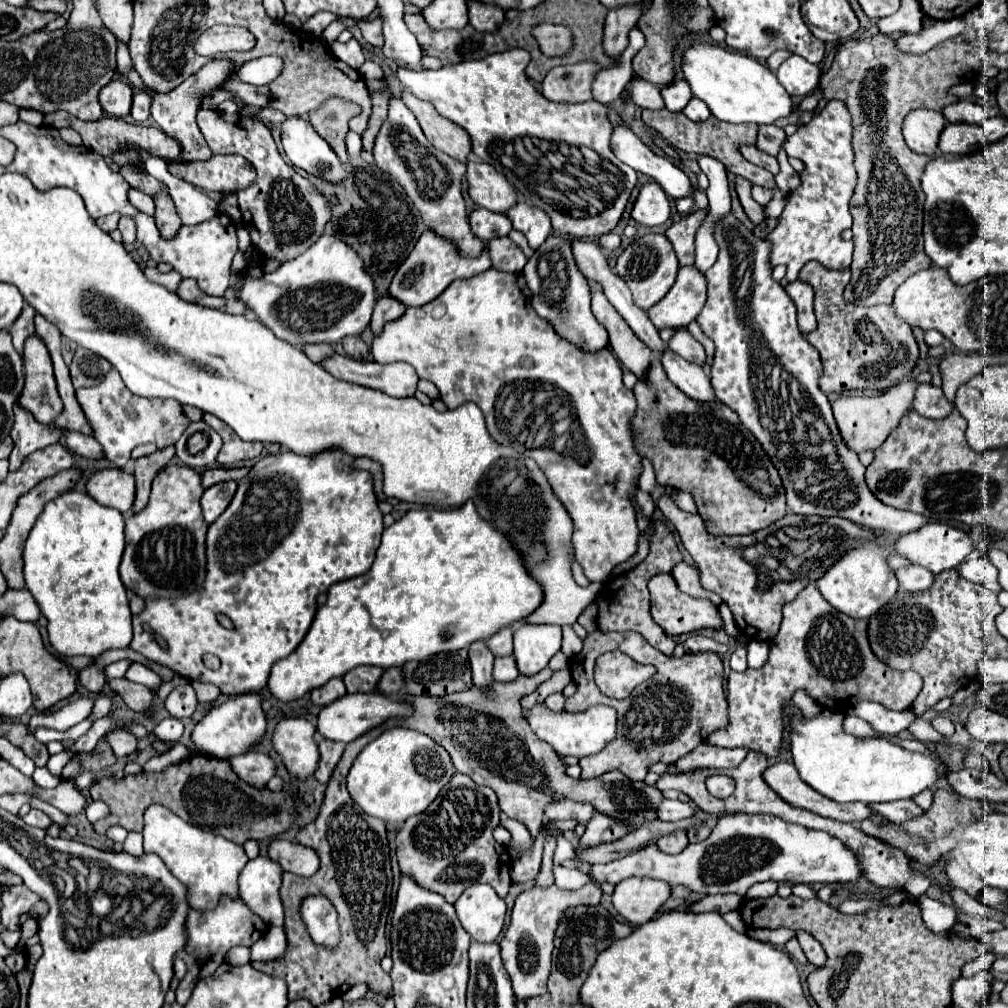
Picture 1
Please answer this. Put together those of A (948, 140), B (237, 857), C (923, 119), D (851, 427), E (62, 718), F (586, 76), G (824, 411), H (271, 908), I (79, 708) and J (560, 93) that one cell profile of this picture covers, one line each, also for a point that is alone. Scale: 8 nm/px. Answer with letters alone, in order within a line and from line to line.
A
B
C
D
E I
F J
G
H

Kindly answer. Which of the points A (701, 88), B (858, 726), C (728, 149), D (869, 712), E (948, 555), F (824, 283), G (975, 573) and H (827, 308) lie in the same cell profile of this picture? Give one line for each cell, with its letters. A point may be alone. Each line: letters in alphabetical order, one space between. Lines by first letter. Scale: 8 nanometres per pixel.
A
B
C
D
E
F H
G

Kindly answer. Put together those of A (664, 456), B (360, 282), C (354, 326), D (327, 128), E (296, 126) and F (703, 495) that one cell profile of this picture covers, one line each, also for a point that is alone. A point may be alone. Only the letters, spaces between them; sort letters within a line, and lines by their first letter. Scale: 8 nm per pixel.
A F
B C
D
E

